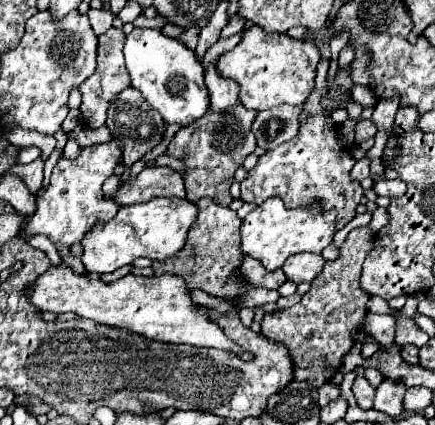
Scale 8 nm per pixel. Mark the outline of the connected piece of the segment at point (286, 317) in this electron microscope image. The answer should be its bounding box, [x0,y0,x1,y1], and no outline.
[261,227,373,389]

